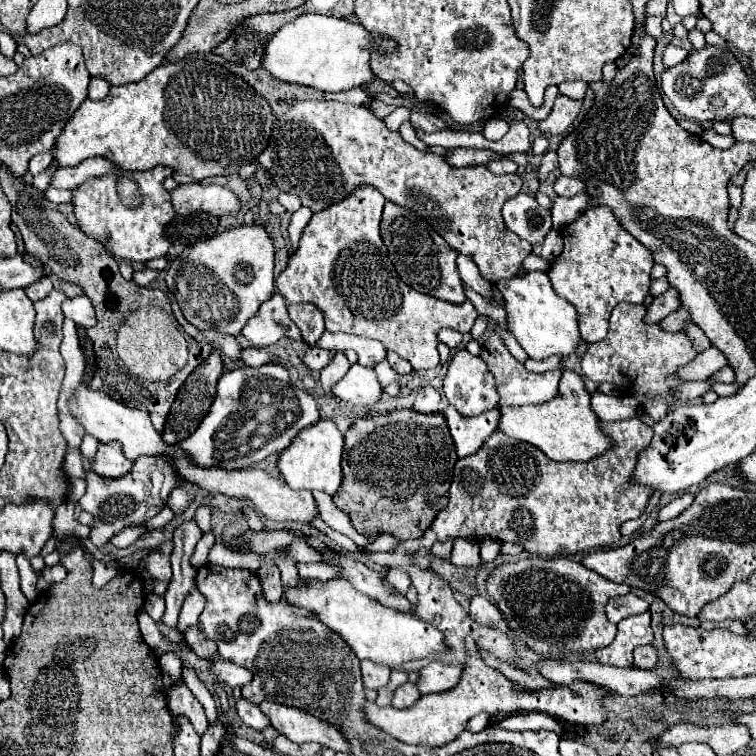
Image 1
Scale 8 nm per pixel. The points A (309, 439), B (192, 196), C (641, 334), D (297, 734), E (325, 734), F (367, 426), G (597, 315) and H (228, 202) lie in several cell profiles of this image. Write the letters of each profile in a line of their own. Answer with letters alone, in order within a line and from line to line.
A
B H
C
D E
F
G

